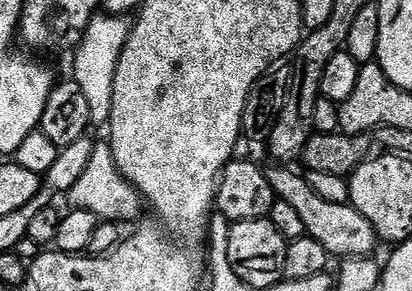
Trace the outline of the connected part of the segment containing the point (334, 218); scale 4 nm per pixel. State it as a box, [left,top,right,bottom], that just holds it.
[267,166,378,258]

